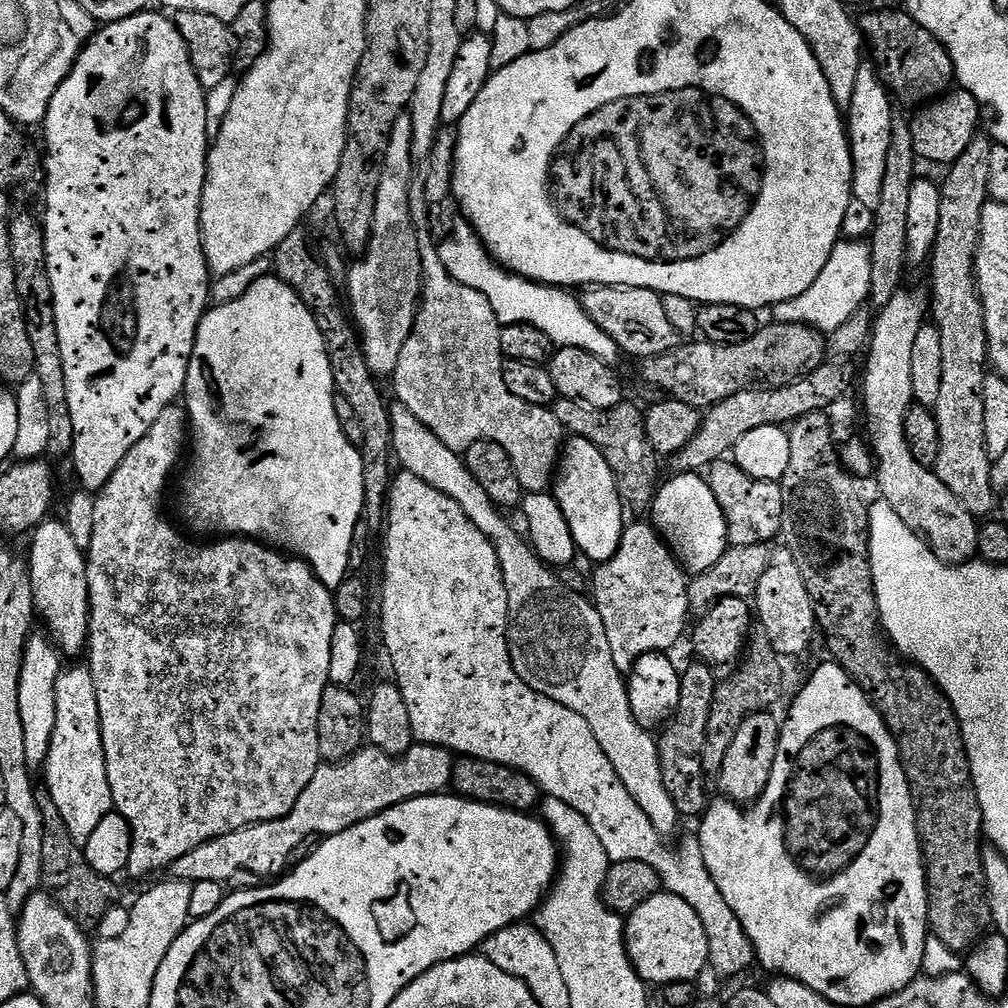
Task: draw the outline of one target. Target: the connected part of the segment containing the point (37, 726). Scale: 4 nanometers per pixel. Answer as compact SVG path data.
M33 634L28 640L22 664L22 683L20 689L20 709L22 730L26 745L26 762L33 770L43 769L50 754L50 742L54 738L54 722L58 710L54 706L54 686L62 671L62 653L51 639L44 634Z

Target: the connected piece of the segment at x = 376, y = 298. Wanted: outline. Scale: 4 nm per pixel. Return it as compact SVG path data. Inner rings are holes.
M405 114L398 118L398 122L394 122L394 130L390 134L390 146L386 146L386 162L382 166L382 182L378 182L378 198L374 202L374 226L372 227L372 233L368 239L368 247L364 249L360 260L356 265L349 267L346 272L348 276L348 296L346 292L346 300L350 305L350 316L354 321L355 327L358 329L359 339L362 341L362 347L364 349L364 358L366 360L366 366L371 370L372 375L377 378L391 378L394 374L394 370L398 366L398 358L402 355L402 346L406 346L406 338L410 338L412 333L412 327L416 321L416 315L420 309L420 302L422 299L422 293L424 291L424 275L422 274L422 254L420 253L420 247L418 246L418 234L416 233L416 227L414 222L410 218L410 186L412 185L412 178L414 175L414 169L412 166L412 139L414 138L414 126L412 125L411 115Z

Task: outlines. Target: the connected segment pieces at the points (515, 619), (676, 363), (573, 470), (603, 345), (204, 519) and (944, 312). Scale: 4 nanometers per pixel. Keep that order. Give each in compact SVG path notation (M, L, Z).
M396 402L391 405L390 411L395 463L403 471L414 474L414 478L422 478L426 486L434 486L434 490L446 494L446 498L452 498L462 508L462 514L466 514L472 525L482 530L482 534L486 534L488 541L494 546L508 603L508 653L518 678L522 678L526 686L530 686L530 690L566 706L566 710L574 710L574 714L578 714L590 725L600 752L606 754L610 766L614 766L618 778L622 778L622 786L630 790L630 798L634 798L634 802L642 806L642 814L650 818L654 830L658 830L661 837L671 837L671 832L675 830L676 823L681 823L682 817L666 790L666 784L662 782L658 740L653 733L634 722L625 673L620 672L614 664L605 627L602 626L601 615L593 601L587 595L572 593L566 586L562 586L557 573L539 559L529 541L512 529L511 522L504 517L507 515L497 508L490 494L486 494L486 490L478 486L474 474L470 474L470 470L464 465L461 453L450 450L446 442L438 442L438 438L434 438L434 434L426 430L426 426L422 426L422 422L418 422L418 418L414 418L410 410L406 410L406 406Z
M768 322L765 328L764 325L757 327L756 333L746 338L746 342L738 342L734 346L699 343L690 345L688 349L677 346L664 356L649 359L645 363L648 365L644 368L644 376L650 383L657 384L664 391L661 393L667 394L671 399L684 400L690 407L701 410L713 408L718 402L722 402L722 398L730 398L730 394L738 394L757 385L781 388L783 384L792 384L806 374L818 370L826 360L825 337L815 330L795 324Z
M572 436L567 441L554 477L554 497L569 523L579 555L593 560L593 565L596 566L612 560L622 542L626 527L626 505L616 489L616 479L610 470L610 462L602 458L602 450L598 450L594 442L581 436Z
M449 231L447 238L439 241L438 247L442 266L446 266L450 278L454 278L454 282L462 282L462 286L470 286L470 290L478 290L478 294L482 294L486 302L490 302L501 325L538 326L542 334L547 334L561 348L586 350L611 365L617 363L616 359L621 359L620 347L592 321L590 314L586 314L583 303L577 297L575 300L571 291L538 284L534 280L527 280L524 276L516 276L509 272L489 256L487 248L475 232Z
M271 274L260 277L240 298L209 307L196 331L194 350L188 363L188 377L182 393L183 399L188 399L186 416L190 421L190 452L192 448L192 465L188 468L184 489L180 492L180 512L185 522L196 532L220 532L216 534L224 538L251 538L289 557L303 560L327 588L334 590L347 580L350 575L348 563L352 539L358 535L356 523L361 523L364 515L364 460L360 456L359 447L351 444L346 434L342 434L342 426L334 410L337 395L322 330L318 330L318 322L314 322L314 314L306 302L302 302L299 294L286 282L282 282L279 276Z
M978 134L962 150L962 154L947 169L948 177L940 184L942 207L938 213L938 238L932 247L932 292L930 291L930 320L942 338L942 387L938 389L935 406L936 429L938 430L938 454L934 471L936 477L962 502L962 506L973 516L984 518L994 508L992 487L992 461L988 459L986 446L986 402L984 382L988 363L988 335L984 330L984 311L980 306L980 294L976 290L976 246L980 241L980 222L984 205L989 203L990 150L994 144L987 135Z

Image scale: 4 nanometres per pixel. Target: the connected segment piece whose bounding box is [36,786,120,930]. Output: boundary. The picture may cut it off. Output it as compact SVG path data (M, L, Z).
M37 787L36 797L40 800L44 837L42 838L42 878L43 891L52 897L78 927L85 930L99 929L106 910L117 907L120 892L116 889L117 881L111 876L98 874L86 862L83 847L66 831L66 822L62 822L62 814L58 814L58 806L54 806L47 787Z

